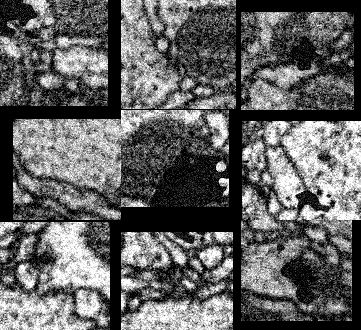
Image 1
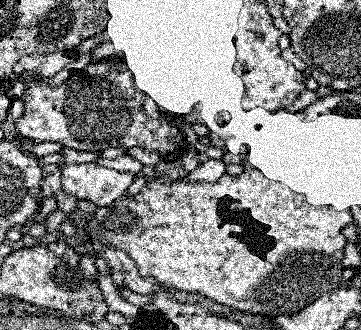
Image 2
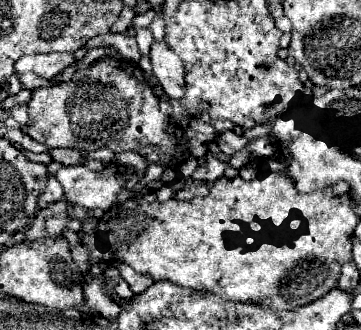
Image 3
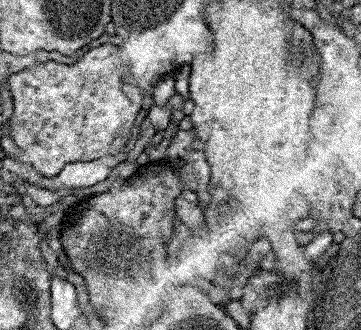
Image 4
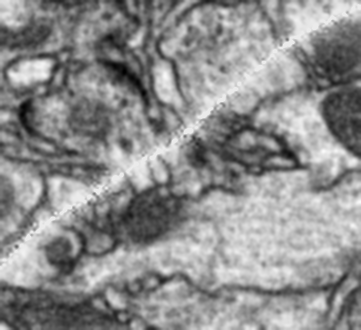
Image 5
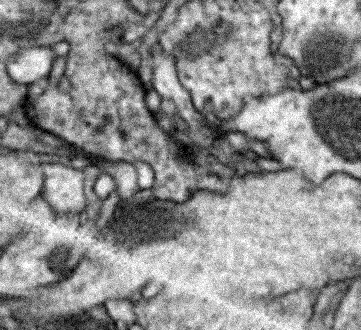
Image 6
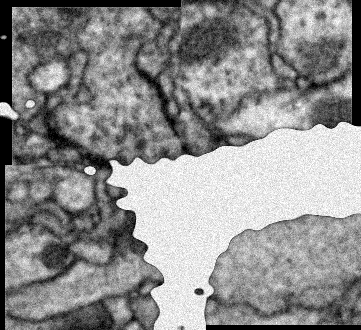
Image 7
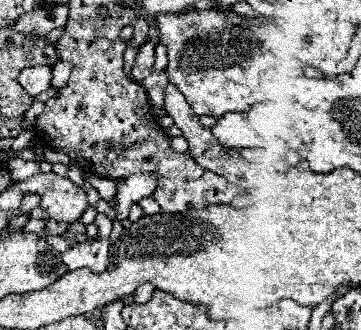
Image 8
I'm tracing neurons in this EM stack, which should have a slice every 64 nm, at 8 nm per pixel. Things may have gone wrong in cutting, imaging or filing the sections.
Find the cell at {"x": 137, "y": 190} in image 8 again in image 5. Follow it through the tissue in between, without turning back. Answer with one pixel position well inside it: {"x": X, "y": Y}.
{"x": 160, "y": 170}

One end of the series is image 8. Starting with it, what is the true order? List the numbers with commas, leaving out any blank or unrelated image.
8, 7, 6, 5, 4, 3, 2, 1

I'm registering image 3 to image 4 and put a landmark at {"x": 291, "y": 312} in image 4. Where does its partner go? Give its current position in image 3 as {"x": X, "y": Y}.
{"x": 36, "y": 282}

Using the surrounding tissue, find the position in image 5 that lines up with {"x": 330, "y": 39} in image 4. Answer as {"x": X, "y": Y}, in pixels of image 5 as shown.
{"x": 334, "y": 303}

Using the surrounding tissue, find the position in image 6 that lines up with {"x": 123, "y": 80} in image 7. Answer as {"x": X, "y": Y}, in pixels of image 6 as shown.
{"x": 103, "y": 71}

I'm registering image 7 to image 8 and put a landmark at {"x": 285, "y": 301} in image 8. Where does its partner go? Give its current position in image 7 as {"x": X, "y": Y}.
{"x": 293, "y": 305}

